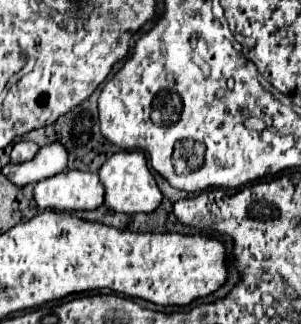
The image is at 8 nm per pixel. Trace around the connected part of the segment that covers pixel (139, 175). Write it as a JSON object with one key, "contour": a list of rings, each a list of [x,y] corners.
{"contour":[[[120,151],[116,155],[112,155],[102,167],[100,167],[100,181],[106,187],[106,197],[104,203],[118,213],[152,213],[160,201],[162,201],[162,193],[148,169],[146,157],[142,151]]]}

